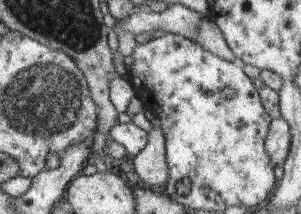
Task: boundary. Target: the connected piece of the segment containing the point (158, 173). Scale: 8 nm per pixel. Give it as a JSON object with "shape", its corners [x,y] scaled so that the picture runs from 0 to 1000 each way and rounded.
{"shape":[[[505,598],[482,692],[439,743],[422,785],[458,860],[482,874],[548,869],[561,799],[551,752],[548,650],[538,603]]]}

